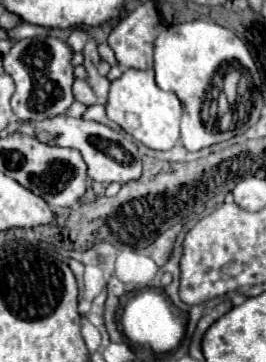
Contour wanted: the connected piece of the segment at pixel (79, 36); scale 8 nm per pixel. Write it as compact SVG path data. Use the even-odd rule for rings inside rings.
M76 29L76 31L72 31L72 35L68 37L68 47L70 47L74 53L78 53L78 51L84 49L86 41L88 41L88 35L86 35L84 31Z

